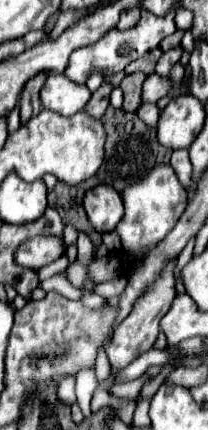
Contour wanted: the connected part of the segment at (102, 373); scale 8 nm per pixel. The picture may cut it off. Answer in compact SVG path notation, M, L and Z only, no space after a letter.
M101 352L101 356L97 356L97 364L95 364L95 376L97 376L97 384L103 384L111 374L109 368L109 360L105 356L105 352Z

